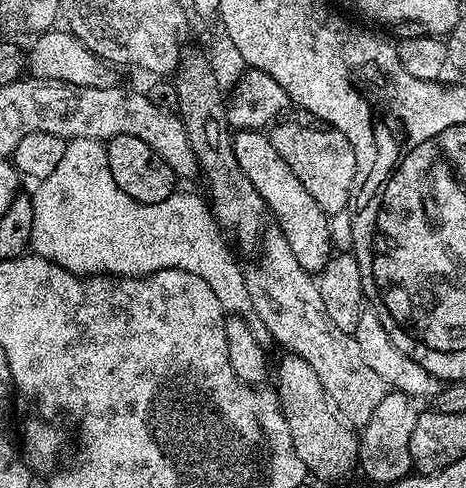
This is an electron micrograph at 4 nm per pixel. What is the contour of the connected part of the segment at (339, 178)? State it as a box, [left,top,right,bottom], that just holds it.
[269,121,357,216]

